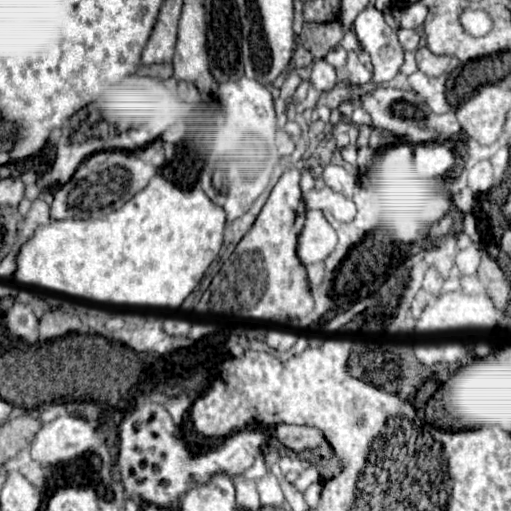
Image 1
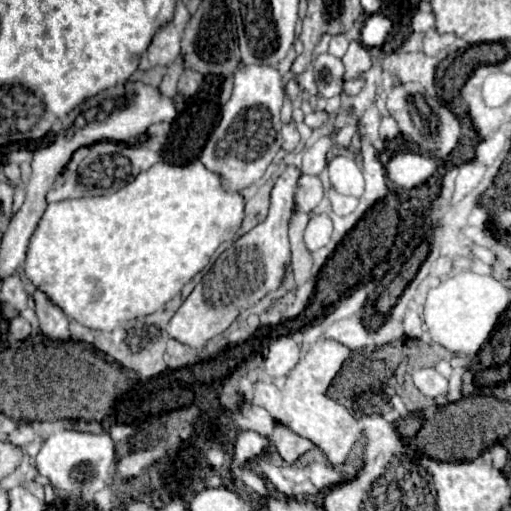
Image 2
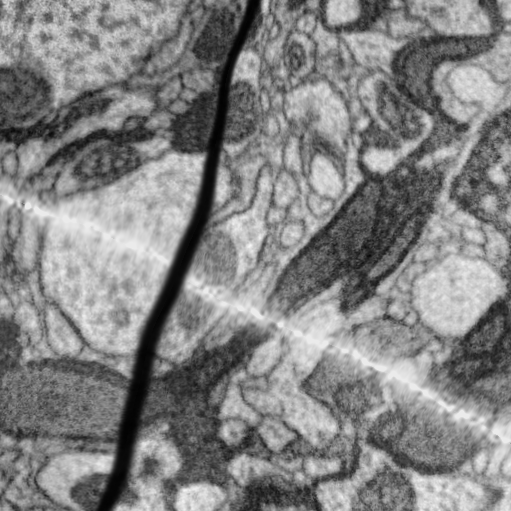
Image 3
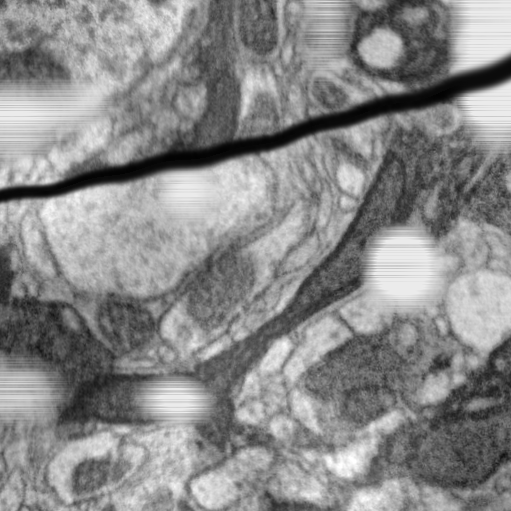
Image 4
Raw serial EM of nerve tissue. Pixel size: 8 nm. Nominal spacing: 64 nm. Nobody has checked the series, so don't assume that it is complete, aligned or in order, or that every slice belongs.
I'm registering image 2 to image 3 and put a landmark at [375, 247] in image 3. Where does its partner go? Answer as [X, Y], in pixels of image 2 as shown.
[395, 257]

